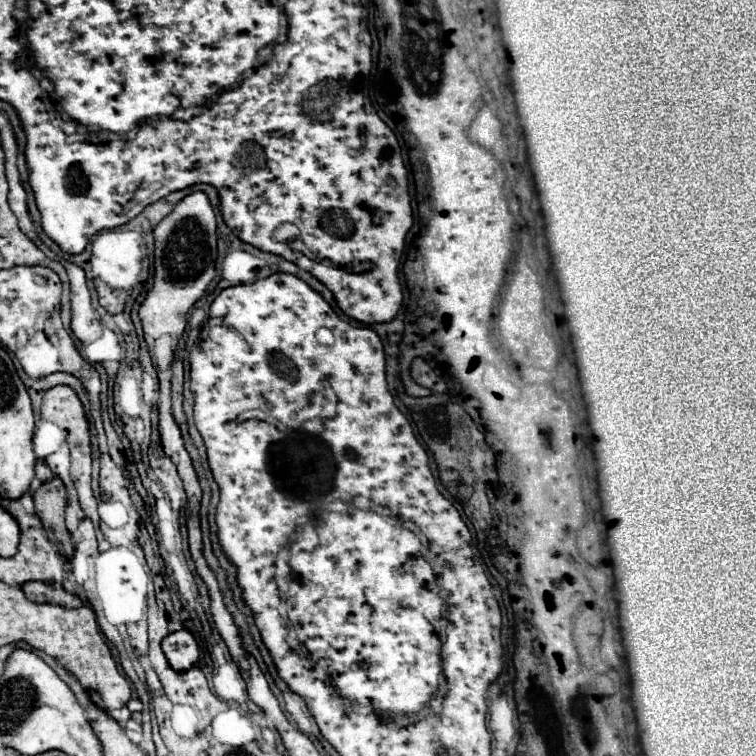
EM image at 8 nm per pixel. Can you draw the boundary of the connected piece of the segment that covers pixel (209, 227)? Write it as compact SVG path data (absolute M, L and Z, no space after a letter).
M197 190L187 194L177 202L171 214L167 214L153 230L155 236L155 278L145 302L139 308L139 318L143 322L145 342L153 352L155 340L169 334L173 344L181 338L187 314L191 306L205 294L209 282L215 278L215 258L217 258L217 222L211 202L205 192Z

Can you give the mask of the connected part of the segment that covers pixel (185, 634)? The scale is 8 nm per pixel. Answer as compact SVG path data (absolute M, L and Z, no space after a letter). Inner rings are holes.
M181 628L173 634L169 634L161 642L161 646L163 646L165 658L169 660L169 664L175 670L189 670L189 666L193 666L197 662L199 646L187 628Z

